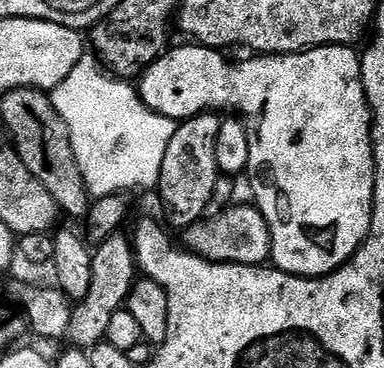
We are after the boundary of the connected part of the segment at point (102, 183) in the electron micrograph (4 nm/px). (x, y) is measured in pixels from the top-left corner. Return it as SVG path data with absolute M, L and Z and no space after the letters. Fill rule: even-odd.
M84 54L72 74L52 89L52 99L70 131L72 150L91 197L130 194L133 188L157 189L164 153L179 121L153 112L131 81L110 75L90 54Z

